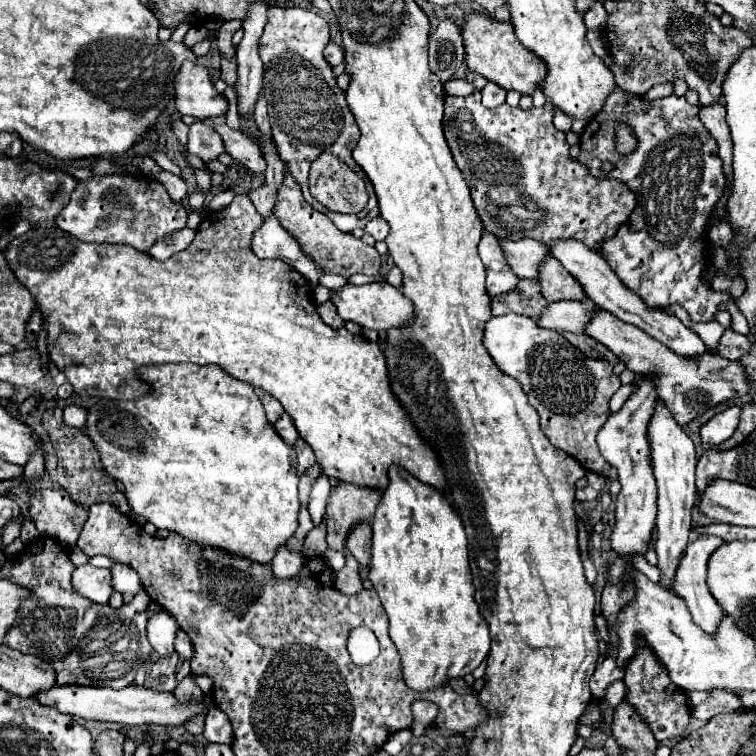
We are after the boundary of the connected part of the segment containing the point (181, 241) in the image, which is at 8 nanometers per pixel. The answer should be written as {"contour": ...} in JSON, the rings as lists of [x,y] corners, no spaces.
{"contour":[[[185,227],[185,229],[177,231],[177,233],[173,233],[173,235],[167,235],[165,239],[159,239],[147,253],[151,257],[155,257],[157,261],[167,261],[171,255],[185,249],[193,241],[193,237],[195,237],[195,231]]]}

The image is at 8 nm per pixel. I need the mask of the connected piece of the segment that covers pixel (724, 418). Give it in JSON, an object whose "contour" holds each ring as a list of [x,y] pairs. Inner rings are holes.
{"contour":[[[729,407],[723,413],[715,415],[711,421],[707,421],[701,427],[703,445],[717,447],[721,441],[727,441],[739,423],[739,411],[741,411],[739,407]]]}

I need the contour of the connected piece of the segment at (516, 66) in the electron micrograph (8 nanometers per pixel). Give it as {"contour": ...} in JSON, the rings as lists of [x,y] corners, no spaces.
{"contour":[[[473,13],[463,25],[463,41],[467,65],[471,71],[483,75],[487,81],[493,81],[507,91],[519,91],[521,95],[533,95],[539,89],[539,81],[543,79],[543,73],[547,73],[547,65],[543,65],[535,53],[527,53],[527,49],[523,49],[523,43],[519,43],[515,37],[511,23],[501,23],[487,15]]]}

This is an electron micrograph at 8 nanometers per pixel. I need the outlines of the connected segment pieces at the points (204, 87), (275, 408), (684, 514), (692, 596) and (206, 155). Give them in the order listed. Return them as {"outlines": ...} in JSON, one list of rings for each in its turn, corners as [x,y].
{"outlines":[[[[191,61],[183,63],[175,79],[175,105],[181,115],[193,115],[197,119],[219,117],[229,109],[227,99],[213,87],[207,69]]],[[[255,389],[255,393],[257,393],[257,397],[261,399],[261,403],[263,403],[263,407],[265,407],[265,413],[267,413],[269,423],[275,423],[275,421],[285,413],[285,409],[283,409],[281,403],[279,403],[275,397],[271,397],[269,393],[263,393],[261,389]]],[[[657,401],[655,413],[649,421],[649,451],[651,451],[649,457],[651,457],[653,477],[657,481],[657,507],[659,507],[655,551],[659,557],[661,585],[671,589],[673,573],[677,569],[681,551],[687,547],[687,537],[691,529],[691,511],[695,507],[695,497],[697,497],[695,493],[697,455],[695,455],[693,441],[677,425],[677,421],[671,417],[671,411],[663,405],[663,401]]],[[[699,537],[697,541],[693,541],[689,547],[687,547],[687,553],[685,553],[685,559],[681,561],[677,573],[675,573],[675,585],[673,585],[673,591],[685,599],[685,603],[689,605],[691,609],[691,615],[695,619],[695,623],[707,631],[707,633],[715,633],[721,617],[723,617],[723,609],[719,607],[719,603],[715,601],[715,597],[711,597],[711,591],[707,589],[707,561],[711,557],[711,553],[715,549],[719,549],[725,541],[721,537]]],[[[195,121],[189,129],[189,143],[187,149],[191,155],[201,157],[203,161],[213,161],[217,159],[221,153],[225,153],[225,145],[223,145],[223,137],[219,137],[219,133],[215,133],[211,127]]]]}

